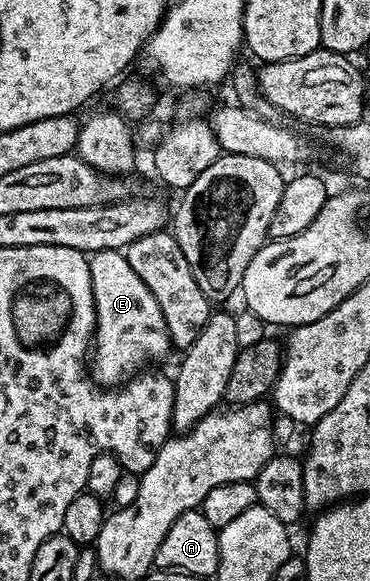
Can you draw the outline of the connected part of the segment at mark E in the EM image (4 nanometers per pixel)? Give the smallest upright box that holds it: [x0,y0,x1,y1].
[87,250,171,388]

